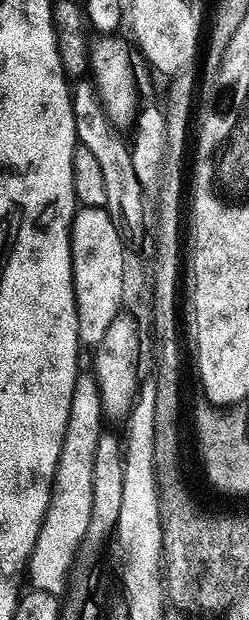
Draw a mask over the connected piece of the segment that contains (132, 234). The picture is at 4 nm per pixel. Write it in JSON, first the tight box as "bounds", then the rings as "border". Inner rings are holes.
{"bounds":[72,79,145,244],"border":[[[78,79],[72,89],[73,115],[76,116],[76,134],[80,145],[91,149],[95,160],[102,169],[103,184],[107,191],[106,209],[112,217],[121,222],[126,231],[126,239],[139,244],[145,238],[145,206],[141,194],[141,176],[132,162],[128,143],[109,121],[109,117],[96,94],[94,83],[88,79]]]}

